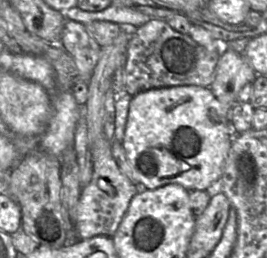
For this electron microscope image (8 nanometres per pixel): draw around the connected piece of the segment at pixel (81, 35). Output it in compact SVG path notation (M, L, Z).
M65 20L61 43L83 74L93 74L102 47L89 34L86 25L74 20Z

